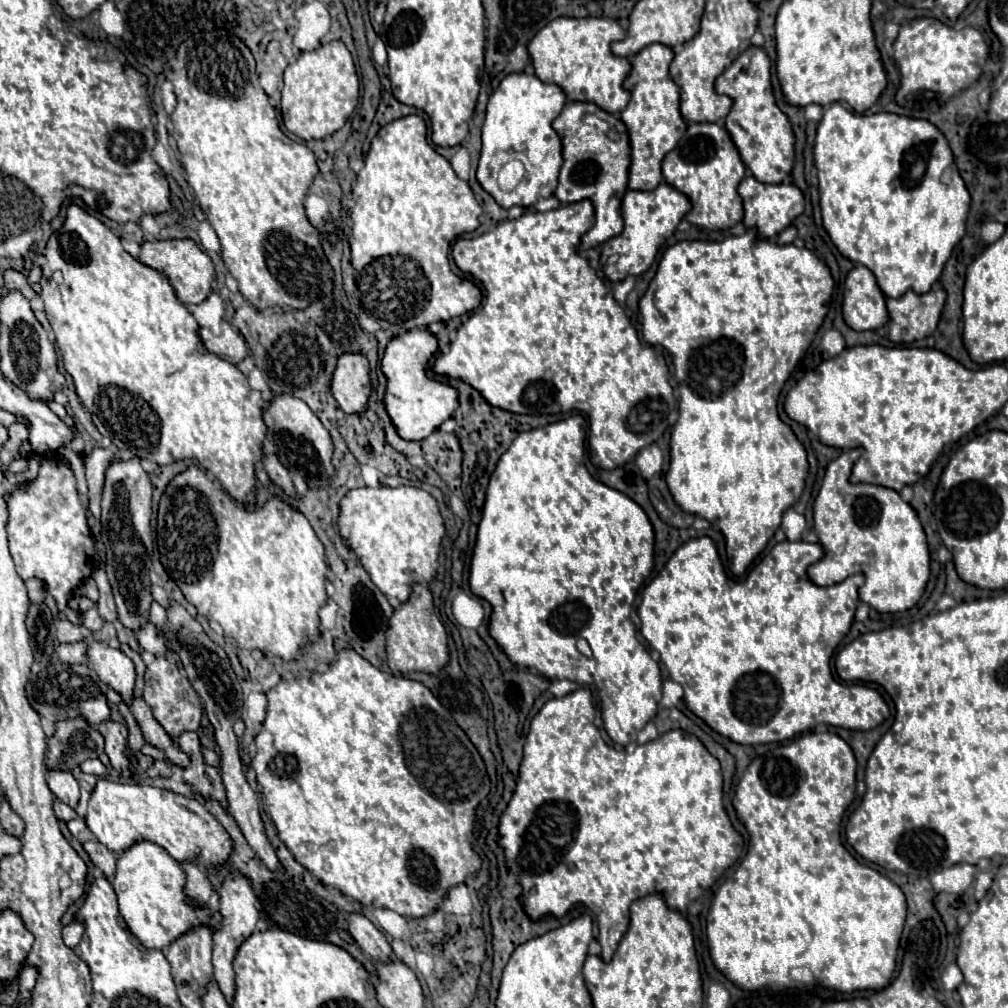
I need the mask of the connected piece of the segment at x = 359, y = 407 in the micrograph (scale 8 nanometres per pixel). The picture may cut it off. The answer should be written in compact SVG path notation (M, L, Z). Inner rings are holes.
M344 354L332 376L332 394L346 414L360 414L372 394L370 364L362 354Z

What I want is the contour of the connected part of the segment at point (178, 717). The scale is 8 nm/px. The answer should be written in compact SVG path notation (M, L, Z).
M156 656L154 662L146 668L144 700L152 708L154 720L174 740L182 732L186 732L186 730L198 730L200 728L200 720L202 720L202 704L200 704L200 698L198 698L196 690L192 688L192 684L188 682L188 678L182 674L180 666L174 660L170 660L166 656Z

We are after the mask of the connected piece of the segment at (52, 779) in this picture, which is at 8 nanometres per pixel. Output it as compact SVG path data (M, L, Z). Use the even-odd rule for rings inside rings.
M52 770L52 772L48 772L46 780L48 780L48 786L52 788L52 792L56 794L56 798L60 802L68 804L70 808L76 808L78 806L80 788L78 788L78 782L76 782L76 778L72 774Z

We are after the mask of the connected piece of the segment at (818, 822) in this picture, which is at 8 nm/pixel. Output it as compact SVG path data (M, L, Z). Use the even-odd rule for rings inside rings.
M808 732L798 736L796 740L782 744L770 750L764 756L752 760L748 770L744 772L742 780L738 782L734 808L742 822L750 832L750 850L738 864L734 874L726 878L726 882L714 894L708 912L708 944L710 956L714 966L736 986L744 990L783 990L783 989L810 989L838 990L838 992L854 992L854 990L880 990L886 988L892 980L896 968L896 957L900 934L906 920L906 898L900 886L896 886L890 878L882 876L870 866L860 864L842 844L840 840L840 824L846 808L852 804L856 794L856 758L852 748L832 732Z

